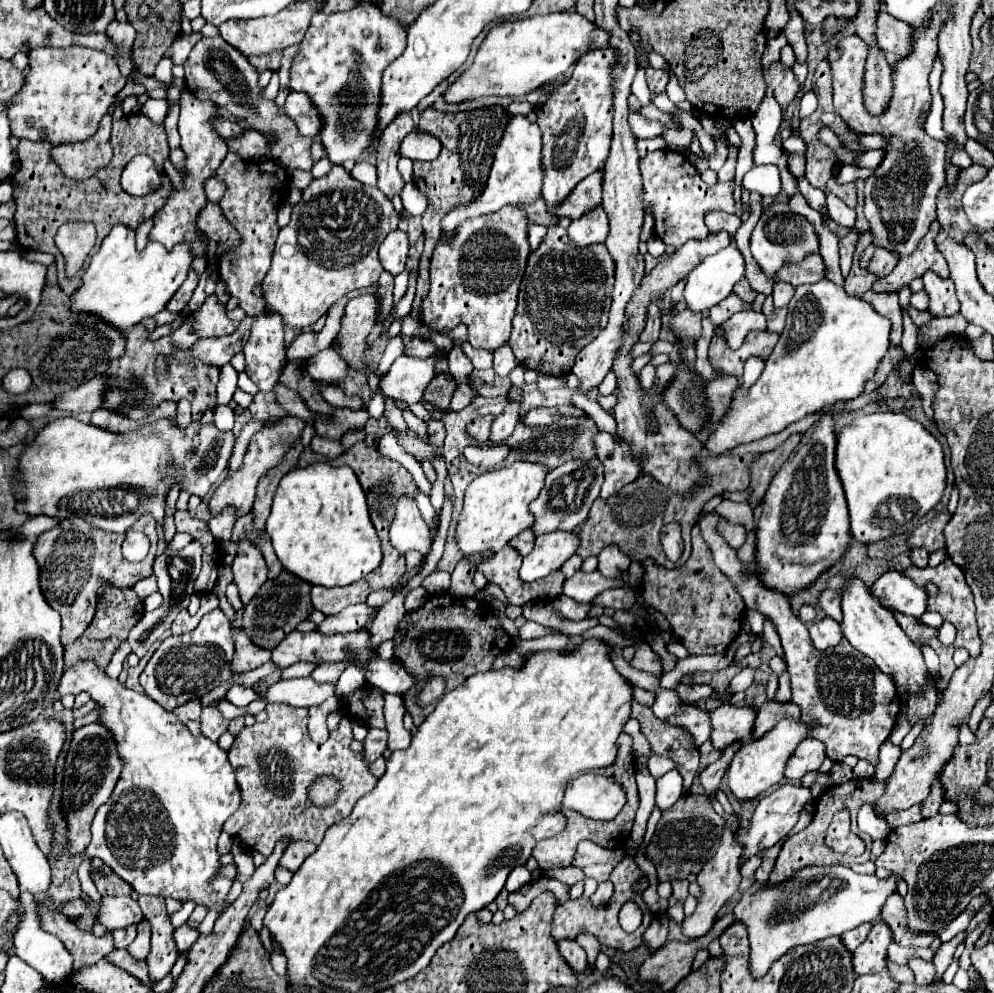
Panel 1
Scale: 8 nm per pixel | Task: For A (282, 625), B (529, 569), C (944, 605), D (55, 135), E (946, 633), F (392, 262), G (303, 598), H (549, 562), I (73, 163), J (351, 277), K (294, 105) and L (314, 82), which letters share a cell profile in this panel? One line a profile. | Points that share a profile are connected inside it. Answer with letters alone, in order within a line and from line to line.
A G
B H
C
D
E
F
I
J
K
L

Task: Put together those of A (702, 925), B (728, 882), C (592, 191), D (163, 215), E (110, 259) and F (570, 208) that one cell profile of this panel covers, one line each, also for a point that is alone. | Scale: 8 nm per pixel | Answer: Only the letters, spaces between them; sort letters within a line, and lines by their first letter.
A B
C F
D
E

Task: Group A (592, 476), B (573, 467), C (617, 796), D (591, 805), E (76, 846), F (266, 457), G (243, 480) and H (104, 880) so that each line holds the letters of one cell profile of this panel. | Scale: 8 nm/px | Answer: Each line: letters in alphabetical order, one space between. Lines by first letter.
A B
C D
E
F G
H

